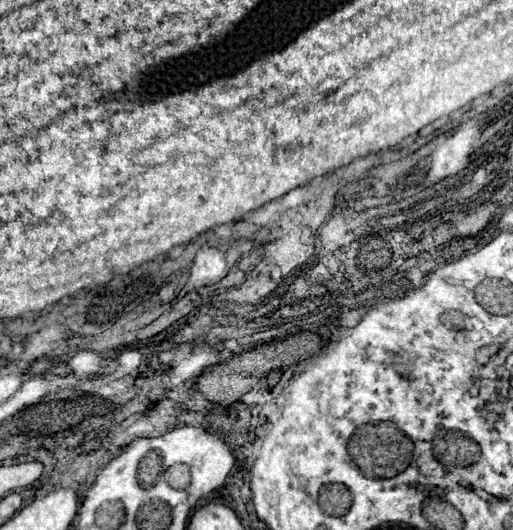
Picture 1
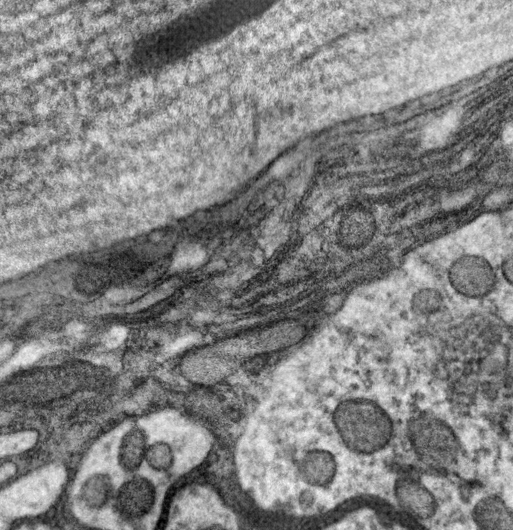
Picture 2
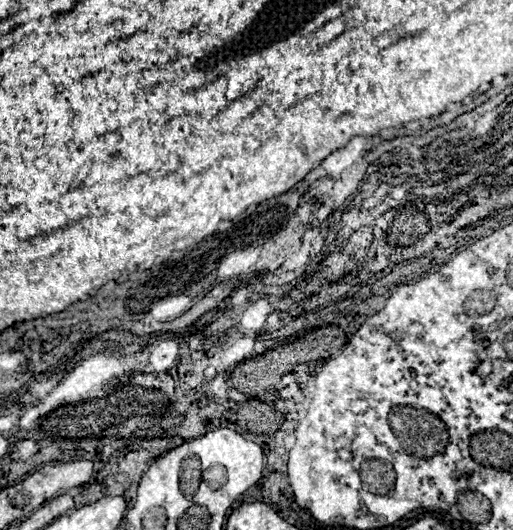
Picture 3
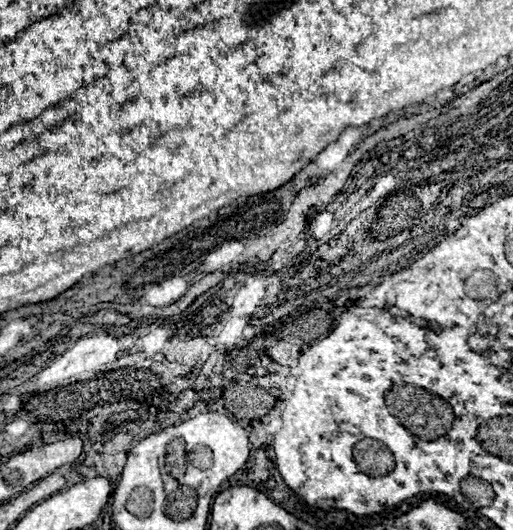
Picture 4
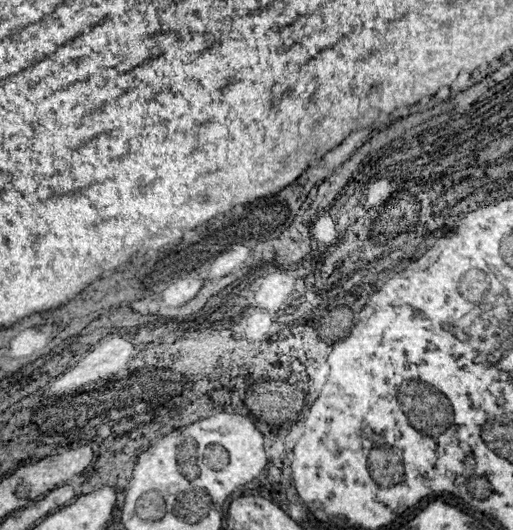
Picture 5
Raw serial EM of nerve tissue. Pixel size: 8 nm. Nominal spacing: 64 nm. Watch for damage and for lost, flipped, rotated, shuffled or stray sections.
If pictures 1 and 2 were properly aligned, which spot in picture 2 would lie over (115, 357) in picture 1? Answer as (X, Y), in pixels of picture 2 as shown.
(105, 329)

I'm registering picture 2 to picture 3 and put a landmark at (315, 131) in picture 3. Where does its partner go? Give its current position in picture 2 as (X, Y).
(266, 128)

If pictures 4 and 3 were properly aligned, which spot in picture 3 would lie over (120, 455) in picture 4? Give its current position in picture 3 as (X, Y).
(131, 477)

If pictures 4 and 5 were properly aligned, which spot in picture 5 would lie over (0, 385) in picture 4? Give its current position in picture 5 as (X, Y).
(11, 397)

